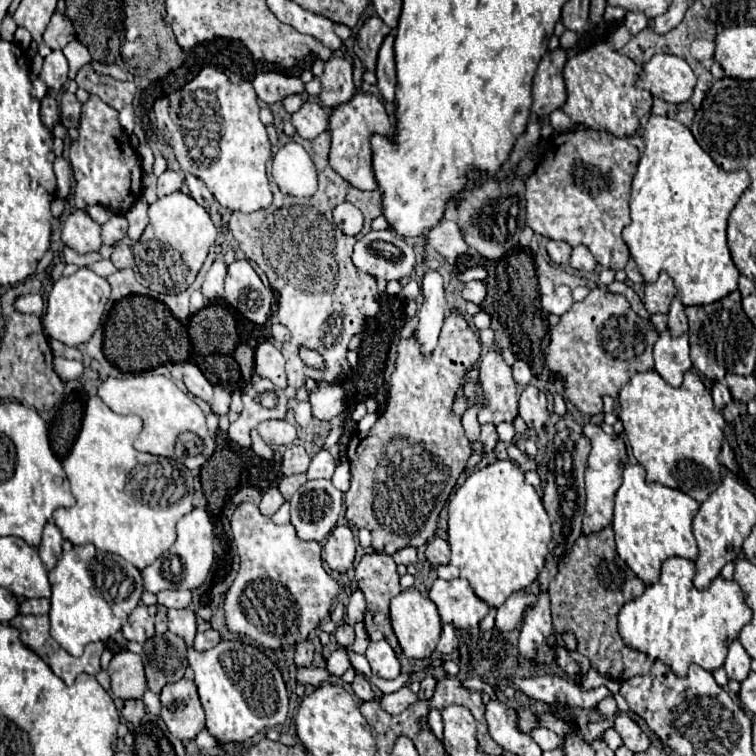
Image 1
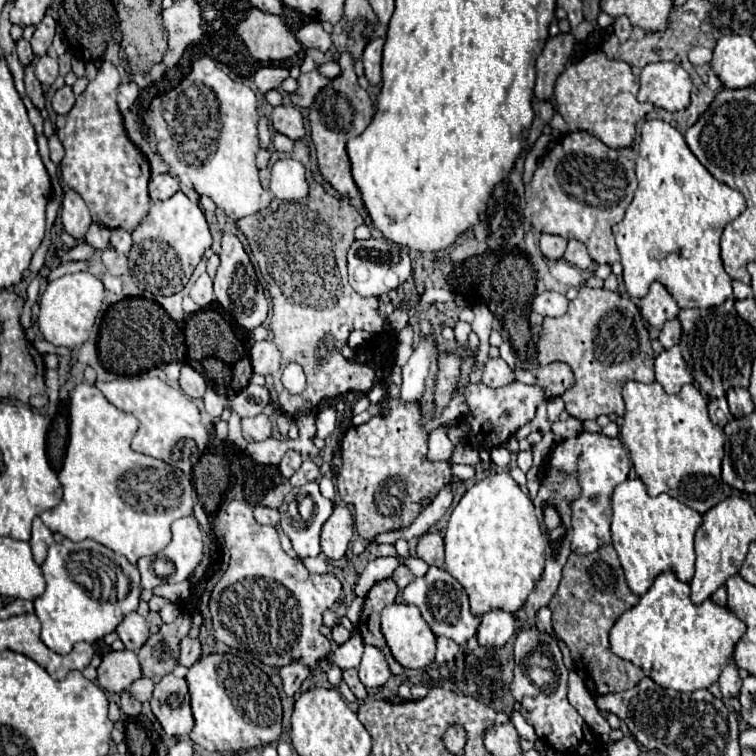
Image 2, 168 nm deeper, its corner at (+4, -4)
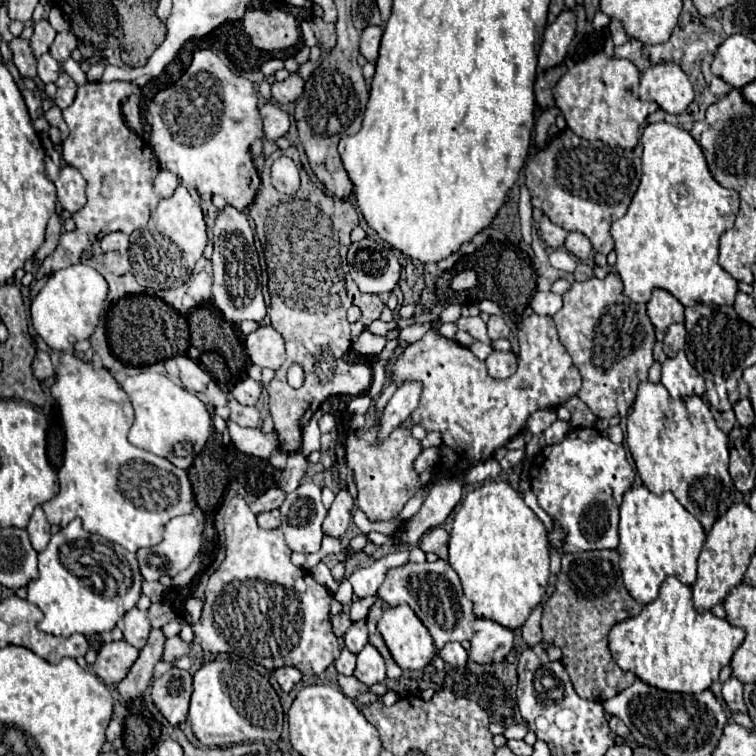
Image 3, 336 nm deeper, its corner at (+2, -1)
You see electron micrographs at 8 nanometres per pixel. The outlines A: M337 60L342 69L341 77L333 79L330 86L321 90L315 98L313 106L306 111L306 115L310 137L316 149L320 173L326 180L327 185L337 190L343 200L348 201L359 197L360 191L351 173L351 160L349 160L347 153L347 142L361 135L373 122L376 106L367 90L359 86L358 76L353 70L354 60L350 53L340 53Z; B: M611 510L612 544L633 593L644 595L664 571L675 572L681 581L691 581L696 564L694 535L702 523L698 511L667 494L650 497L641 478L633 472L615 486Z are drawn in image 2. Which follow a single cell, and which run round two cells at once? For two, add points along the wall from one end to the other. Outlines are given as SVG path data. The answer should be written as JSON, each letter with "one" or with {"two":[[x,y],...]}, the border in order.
{"A":"one","B":"one"}

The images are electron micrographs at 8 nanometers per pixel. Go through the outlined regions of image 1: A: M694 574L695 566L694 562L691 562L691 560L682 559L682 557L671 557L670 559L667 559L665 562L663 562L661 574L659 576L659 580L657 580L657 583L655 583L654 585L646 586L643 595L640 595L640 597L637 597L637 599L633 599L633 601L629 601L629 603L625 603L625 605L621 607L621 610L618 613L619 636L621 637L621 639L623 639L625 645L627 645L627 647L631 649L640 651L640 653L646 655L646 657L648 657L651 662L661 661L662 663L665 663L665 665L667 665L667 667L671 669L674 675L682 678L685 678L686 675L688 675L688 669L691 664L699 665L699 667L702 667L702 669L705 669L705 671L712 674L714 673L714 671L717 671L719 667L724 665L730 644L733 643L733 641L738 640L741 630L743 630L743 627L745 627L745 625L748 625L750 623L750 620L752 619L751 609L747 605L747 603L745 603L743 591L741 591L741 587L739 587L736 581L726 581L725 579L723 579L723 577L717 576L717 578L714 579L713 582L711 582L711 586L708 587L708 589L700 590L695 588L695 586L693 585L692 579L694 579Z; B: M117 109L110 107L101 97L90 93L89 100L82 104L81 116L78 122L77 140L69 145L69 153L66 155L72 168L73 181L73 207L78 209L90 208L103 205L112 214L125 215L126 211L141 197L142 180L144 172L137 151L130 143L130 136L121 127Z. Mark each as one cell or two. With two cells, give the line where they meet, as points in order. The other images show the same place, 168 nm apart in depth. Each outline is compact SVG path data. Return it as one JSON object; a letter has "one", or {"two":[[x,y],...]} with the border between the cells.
{"A":"one","B":"one"}

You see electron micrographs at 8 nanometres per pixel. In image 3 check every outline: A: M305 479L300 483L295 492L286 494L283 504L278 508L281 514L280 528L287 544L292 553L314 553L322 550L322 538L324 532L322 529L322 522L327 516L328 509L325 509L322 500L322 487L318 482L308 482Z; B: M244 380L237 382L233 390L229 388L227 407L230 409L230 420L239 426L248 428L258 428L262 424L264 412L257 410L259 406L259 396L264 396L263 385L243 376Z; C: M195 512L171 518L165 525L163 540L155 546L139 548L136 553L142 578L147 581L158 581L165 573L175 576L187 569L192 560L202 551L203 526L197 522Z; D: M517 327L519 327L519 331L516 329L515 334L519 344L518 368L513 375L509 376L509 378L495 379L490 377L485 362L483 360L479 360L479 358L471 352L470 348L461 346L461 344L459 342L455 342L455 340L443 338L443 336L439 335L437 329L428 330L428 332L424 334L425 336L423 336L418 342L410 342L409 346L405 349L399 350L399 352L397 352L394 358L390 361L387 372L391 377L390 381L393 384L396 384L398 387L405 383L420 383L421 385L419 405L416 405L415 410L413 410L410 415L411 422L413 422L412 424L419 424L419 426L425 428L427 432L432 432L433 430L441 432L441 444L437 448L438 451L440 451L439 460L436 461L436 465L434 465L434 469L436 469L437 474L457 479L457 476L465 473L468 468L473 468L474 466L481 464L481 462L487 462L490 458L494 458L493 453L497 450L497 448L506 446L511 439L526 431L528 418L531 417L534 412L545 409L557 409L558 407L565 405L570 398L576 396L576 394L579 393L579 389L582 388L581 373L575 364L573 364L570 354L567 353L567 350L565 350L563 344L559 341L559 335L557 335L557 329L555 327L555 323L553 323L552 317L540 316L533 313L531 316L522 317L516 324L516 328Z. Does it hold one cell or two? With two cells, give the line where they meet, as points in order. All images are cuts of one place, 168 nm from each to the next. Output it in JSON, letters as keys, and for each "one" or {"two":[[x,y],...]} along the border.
{"A":"one","B":{"two":[[230,397],[232,396],[245,405],[256,405]]},"C":"one","D":"one"}

